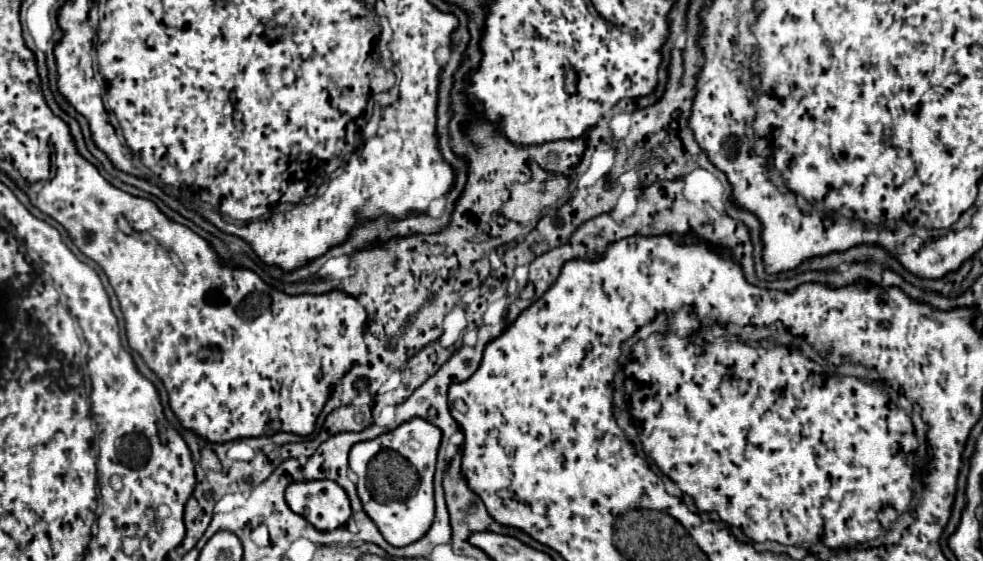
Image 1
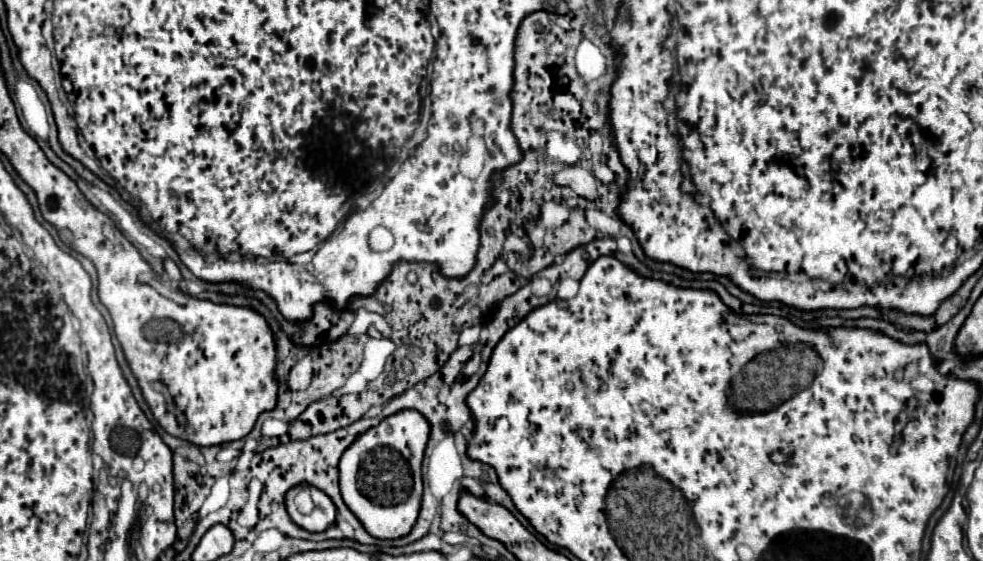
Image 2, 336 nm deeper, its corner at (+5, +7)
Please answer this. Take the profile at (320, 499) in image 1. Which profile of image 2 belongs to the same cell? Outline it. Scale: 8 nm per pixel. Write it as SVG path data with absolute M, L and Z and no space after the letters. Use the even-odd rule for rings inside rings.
M299 485L289 489L287 495L285 495L285 503L287 503L287 511L289 511L289 517L303 529L307 531L325 531L329 525L335 523L335 505L333 501L323 493L319 491L317 487L309 487L311 489L311 499L313 499L313 511L311 513L301 513L295 505L295 495L299 493Z

